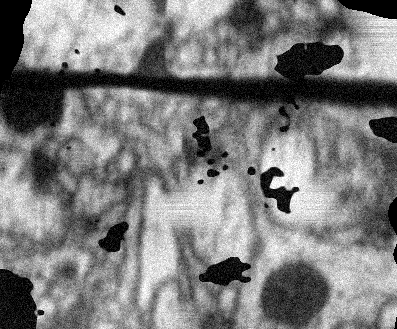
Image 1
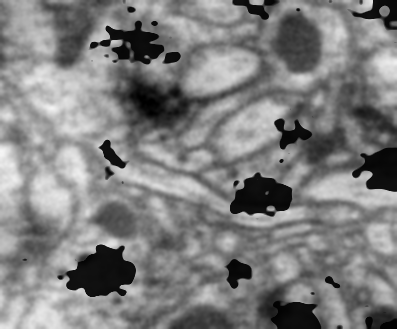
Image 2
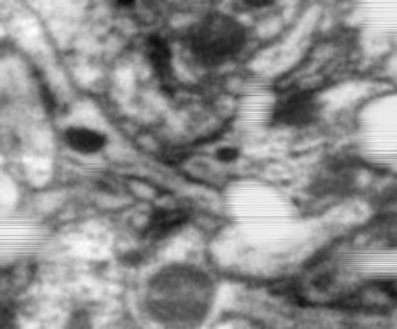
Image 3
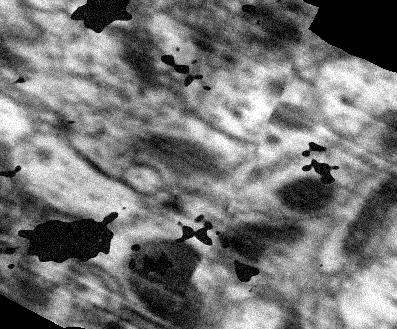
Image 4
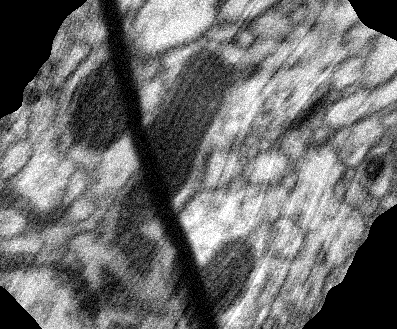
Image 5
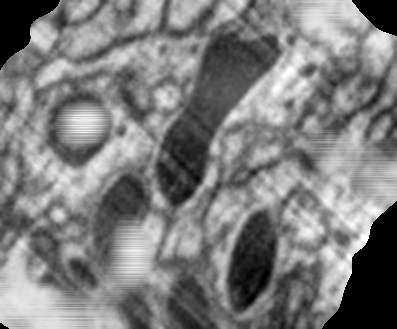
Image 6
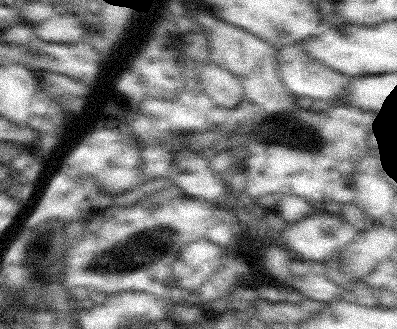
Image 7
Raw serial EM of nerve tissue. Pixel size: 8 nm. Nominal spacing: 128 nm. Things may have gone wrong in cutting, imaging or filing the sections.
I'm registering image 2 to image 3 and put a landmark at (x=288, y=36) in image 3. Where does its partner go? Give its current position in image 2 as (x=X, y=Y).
(x=304, y=273)

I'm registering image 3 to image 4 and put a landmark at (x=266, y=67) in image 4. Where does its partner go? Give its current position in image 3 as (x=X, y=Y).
(x=171, y=59)

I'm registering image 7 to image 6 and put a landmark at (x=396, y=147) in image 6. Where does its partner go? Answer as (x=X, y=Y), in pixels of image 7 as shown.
(x=318, y=314)

